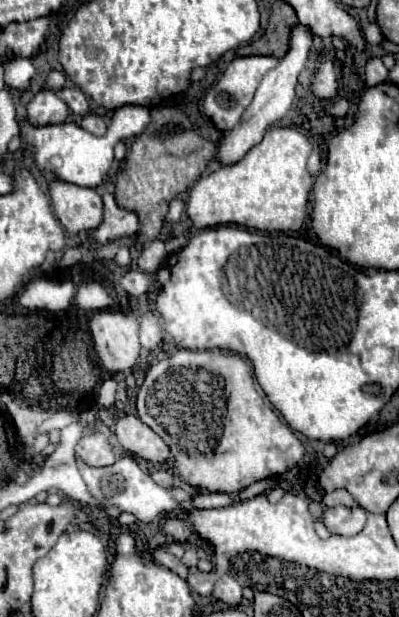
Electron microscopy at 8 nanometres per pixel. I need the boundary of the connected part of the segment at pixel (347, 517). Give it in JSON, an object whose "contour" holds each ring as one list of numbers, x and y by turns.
{"contour":[[355,504,355,508,351,506,327,508,323,514,323,522,329,528,329,532,341,534,341,536,353,536,361,532,361,528,365,526,365,520,367,520,367,512,359,504]]}

